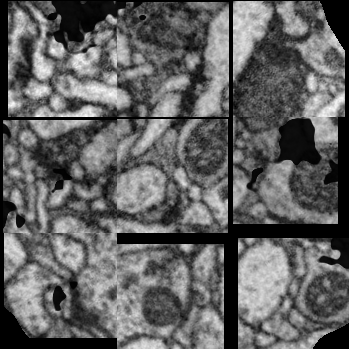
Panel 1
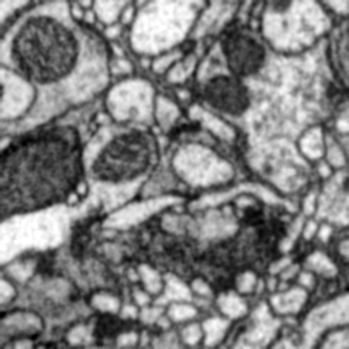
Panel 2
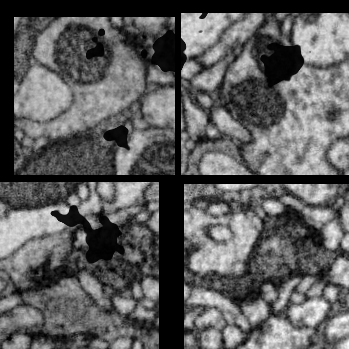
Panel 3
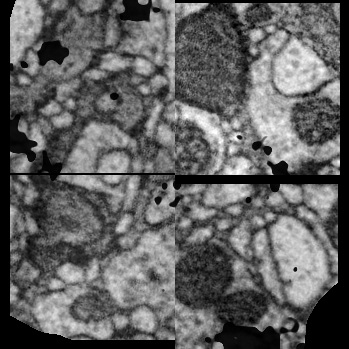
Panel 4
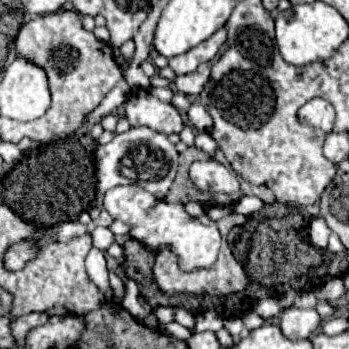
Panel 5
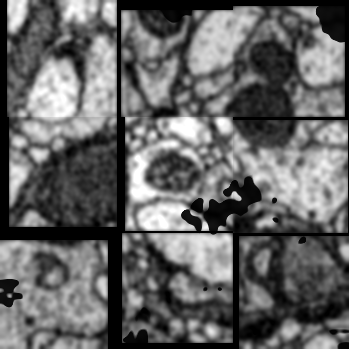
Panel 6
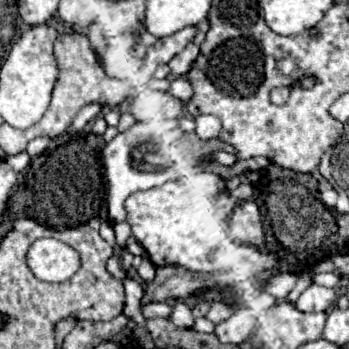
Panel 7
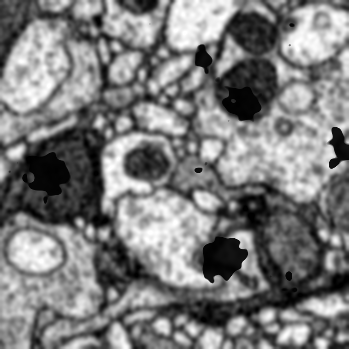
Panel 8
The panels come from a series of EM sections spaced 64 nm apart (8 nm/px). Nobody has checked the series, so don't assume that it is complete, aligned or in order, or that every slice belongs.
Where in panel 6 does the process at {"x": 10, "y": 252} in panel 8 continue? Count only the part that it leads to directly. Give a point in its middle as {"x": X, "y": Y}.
{"x": 56, "y": 276}

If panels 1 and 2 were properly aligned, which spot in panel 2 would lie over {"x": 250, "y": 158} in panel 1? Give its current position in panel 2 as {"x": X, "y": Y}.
{"x": 93, "y": 111}

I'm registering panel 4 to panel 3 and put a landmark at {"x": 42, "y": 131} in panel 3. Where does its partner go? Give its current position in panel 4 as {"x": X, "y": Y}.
{"x": 261, "y": 53}

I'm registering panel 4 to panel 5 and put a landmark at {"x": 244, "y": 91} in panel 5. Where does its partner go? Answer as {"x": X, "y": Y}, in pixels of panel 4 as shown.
{"x": 210, "y": 281}

